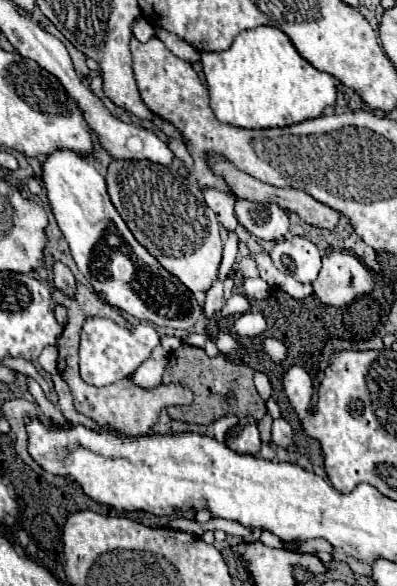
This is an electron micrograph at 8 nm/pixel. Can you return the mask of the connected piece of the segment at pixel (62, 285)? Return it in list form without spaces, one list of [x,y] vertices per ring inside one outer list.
[[[54,262],[54,286],[66,296],[74,296],[76,292],[76,278],[72,276],[70,268],[62,262]]]

